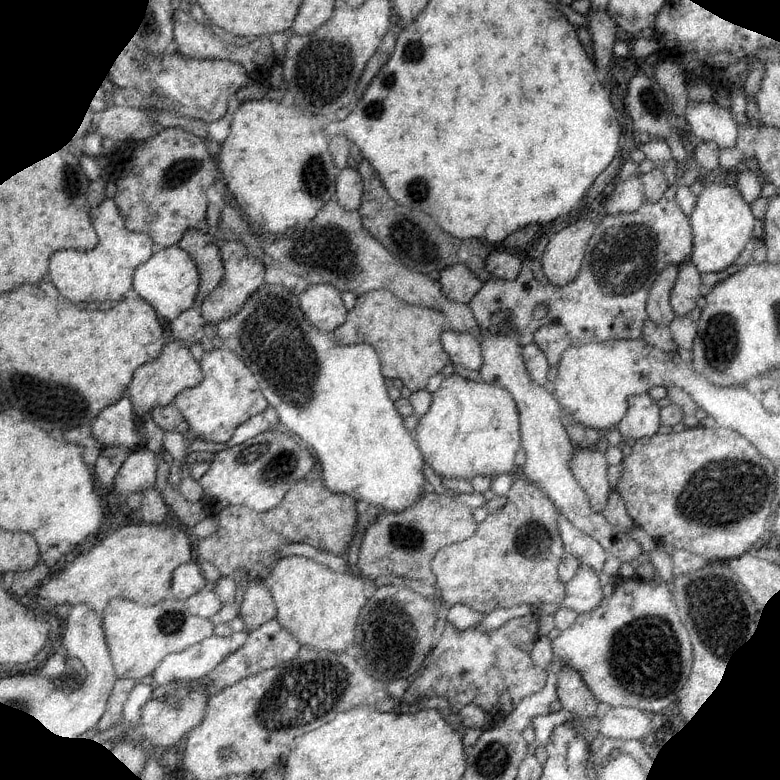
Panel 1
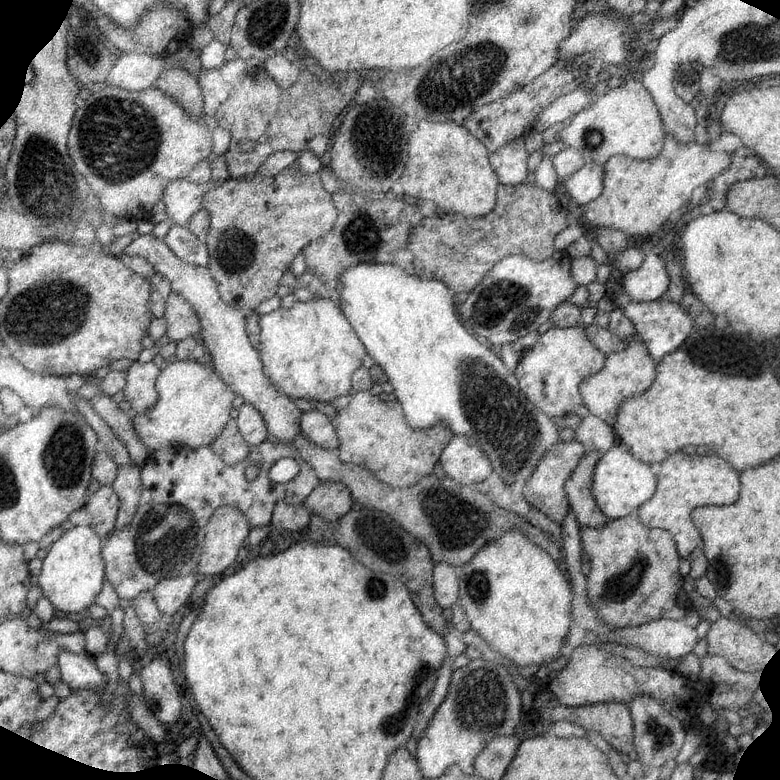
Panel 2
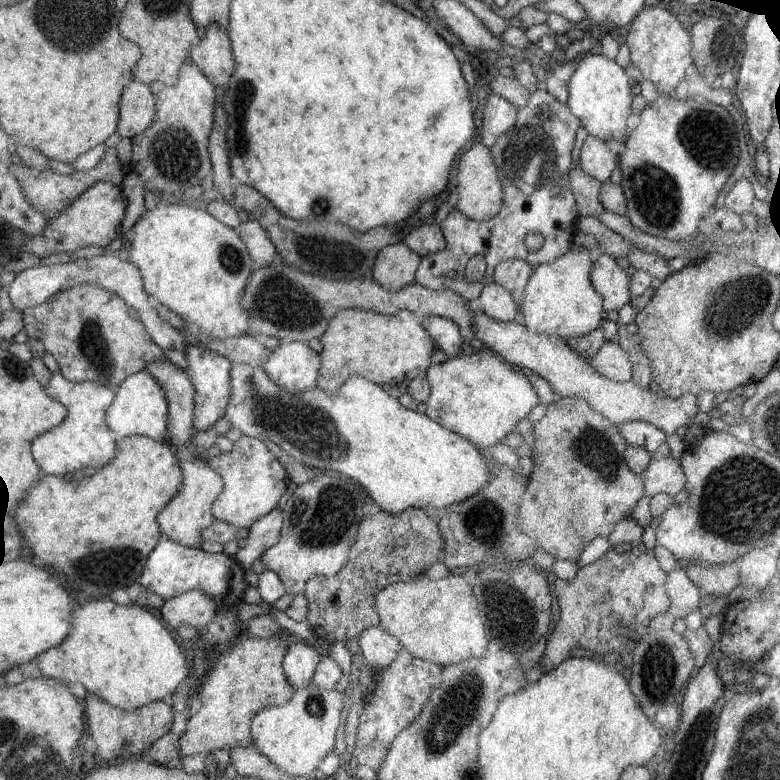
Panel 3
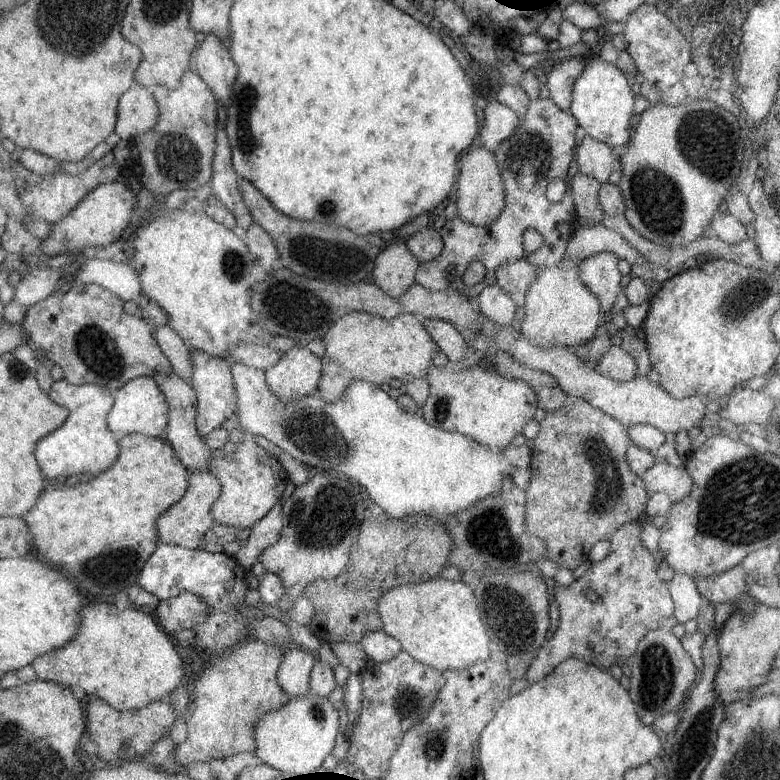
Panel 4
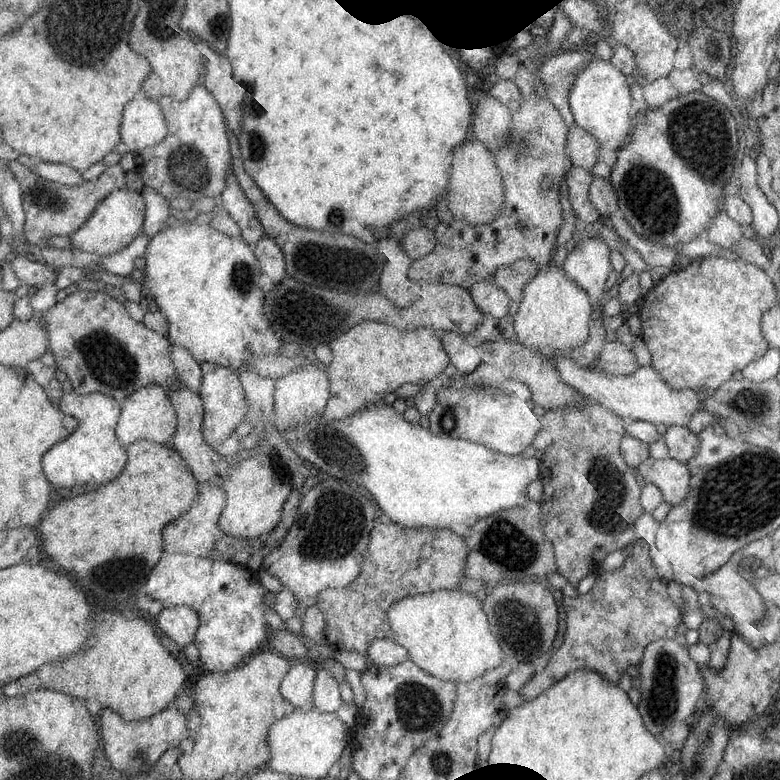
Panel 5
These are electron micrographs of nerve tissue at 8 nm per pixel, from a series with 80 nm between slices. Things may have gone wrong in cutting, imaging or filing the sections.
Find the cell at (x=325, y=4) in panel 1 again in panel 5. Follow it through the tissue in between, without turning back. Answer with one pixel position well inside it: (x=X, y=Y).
(x=144, y=125)

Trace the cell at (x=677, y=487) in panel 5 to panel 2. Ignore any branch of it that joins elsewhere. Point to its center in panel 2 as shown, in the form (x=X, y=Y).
(x=182, y=198)

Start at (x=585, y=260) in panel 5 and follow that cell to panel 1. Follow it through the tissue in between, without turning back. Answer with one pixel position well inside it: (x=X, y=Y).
(x=642, y=419)

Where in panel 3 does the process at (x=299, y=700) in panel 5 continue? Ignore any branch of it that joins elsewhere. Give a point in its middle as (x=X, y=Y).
(x=303, y=658)

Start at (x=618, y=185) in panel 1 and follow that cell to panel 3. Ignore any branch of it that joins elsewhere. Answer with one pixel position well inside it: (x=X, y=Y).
(x=499, y=116)

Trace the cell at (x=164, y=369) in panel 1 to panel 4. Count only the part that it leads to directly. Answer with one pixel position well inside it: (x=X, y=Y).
(x=186, y=524)

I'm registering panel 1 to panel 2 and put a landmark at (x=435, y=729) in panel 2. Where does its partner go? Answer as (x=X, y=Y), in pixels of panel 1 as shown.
(x=369, y=48)

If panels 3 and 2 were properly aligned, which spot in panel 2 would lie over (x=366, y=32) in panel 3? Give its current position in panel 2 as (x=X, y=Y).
(x=256, y=723)

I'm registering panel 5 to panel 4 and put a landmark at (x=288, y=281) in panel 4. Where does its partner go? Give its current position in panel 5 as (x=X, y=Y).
(x=295, y=288)

